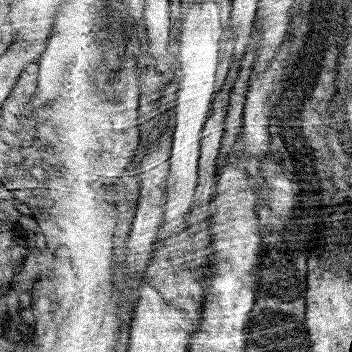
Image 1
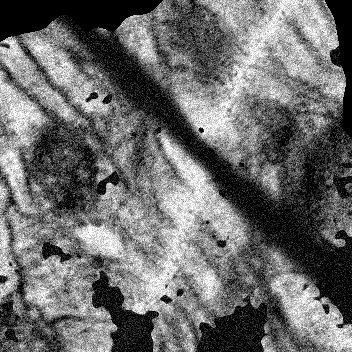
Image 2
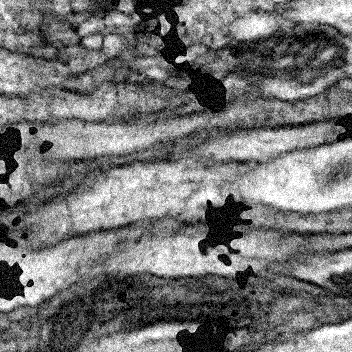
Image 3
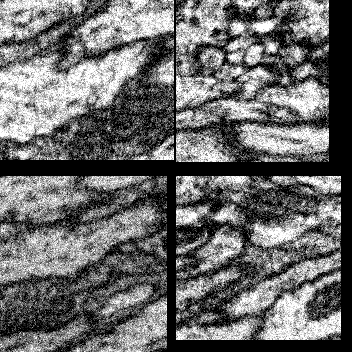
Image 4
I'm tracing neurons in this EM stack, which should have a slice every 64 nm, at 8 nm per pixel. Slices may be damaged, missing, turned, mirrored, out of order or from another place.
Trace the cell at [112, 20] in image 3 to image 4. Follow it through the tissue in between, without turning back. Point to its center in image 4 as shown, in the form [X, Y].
[263, 28]

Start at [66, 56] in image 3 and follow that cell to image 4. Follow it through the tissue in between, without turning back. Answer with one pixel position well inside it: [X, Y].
[229, 72]

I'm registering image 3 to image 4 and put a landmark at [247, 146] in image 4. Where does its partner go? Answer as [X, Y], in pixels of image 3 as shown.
[93, 152]

